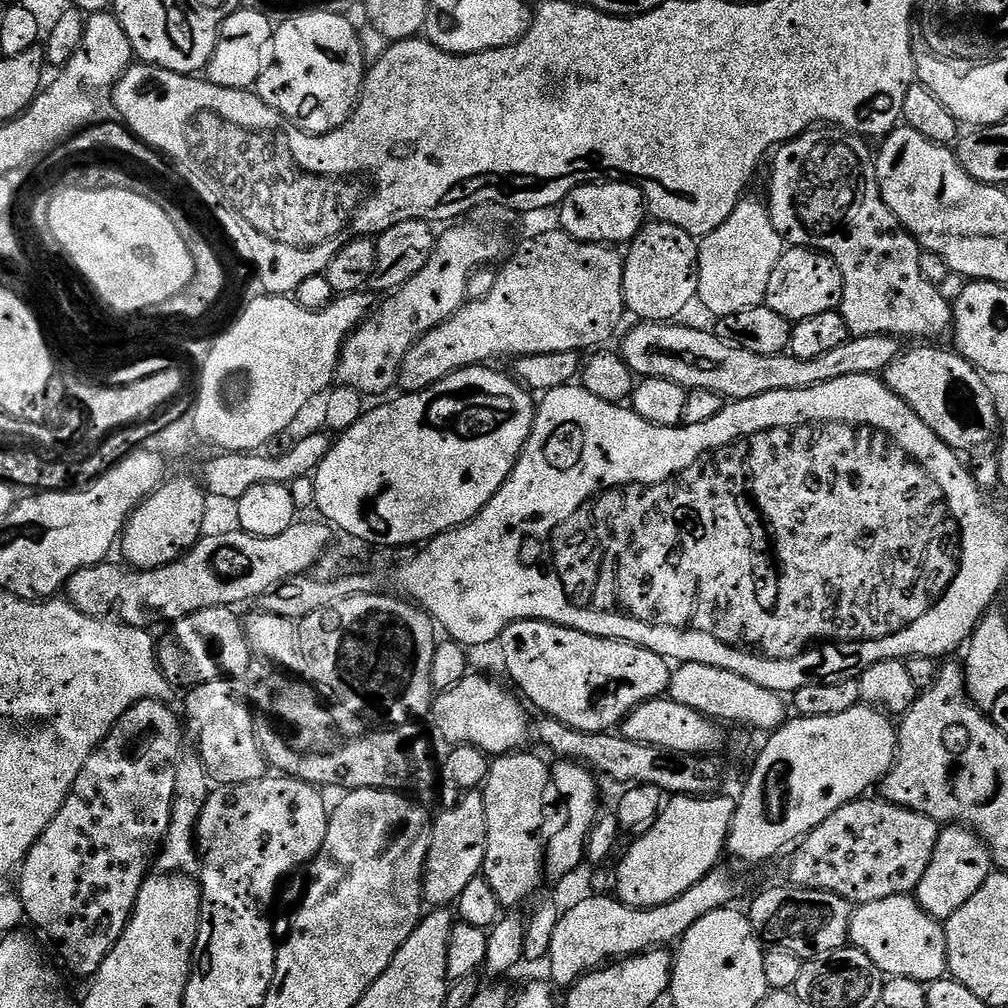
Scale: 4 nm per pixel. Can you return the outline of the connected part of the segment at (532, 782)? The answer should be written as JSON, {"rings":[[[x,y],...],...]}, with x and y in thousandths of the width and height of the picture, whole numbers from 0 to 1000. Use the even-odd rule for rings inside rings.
{"rings":[[[513,744],[500,750],[491,751],[484,762],[484,770],[478,779],[479,795],[482,798],[484,817],[484,839],[478,867],[486,875],[497,900],[512,899],[524,892],[540,873],[540,840],[534,825],[542,813],[542,796],[547,777],[545,759],[522,744]]]}

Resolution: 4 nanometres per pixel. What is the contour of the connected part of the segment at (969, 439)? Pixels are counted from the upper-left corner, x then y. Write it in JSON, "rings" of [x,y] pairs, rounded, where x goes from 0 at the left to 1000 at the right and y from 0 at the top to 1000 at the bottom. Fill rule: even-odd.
{"rings":[[[905,343],[905,346],[887,355],[875,370],[881,386],[899,399],[935,435],[935,438],[947,444],[949,449],[957,450],[963,444],[972,444],[989,436],[994,424],[988,397],[980,386],[981,378],[972,366],[947,348],[939,349],[933,343]]]}

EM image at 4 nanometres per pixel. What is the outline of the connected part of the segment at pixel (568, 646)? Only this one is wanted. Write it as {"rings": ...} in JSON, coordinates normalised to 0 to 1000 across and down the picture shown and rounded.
{"rings":[[[512,615],[496,630],[501,654],[500,667],[516,682],[515,689],[541,711],[558,716],[574,726],[602,726],[618,718],[630,702],[642,694],[658,691],[667,672],[664,656],[649,645],[622,639],[616,635],[602,635],[541,615]]]}

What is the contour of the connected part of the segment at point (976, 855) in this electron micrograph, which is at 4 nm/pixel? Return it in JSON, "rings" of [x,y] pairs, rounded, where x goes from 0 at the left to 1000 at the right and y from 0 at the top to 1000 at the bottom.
{"rings":[[[937,819],[934,820],[933,830],[927,839],[923,859],[919,859],[919,867],[915,867],[915,875],[911,875],[907,888],[919,907],[936,915],[943,911],[946,903],[950,903],[950,899],[955,899],[969,885],[970,879],[974,879],[974,875],[978,875],[985,864],[986,858],[979,836],[964,822]]]}

